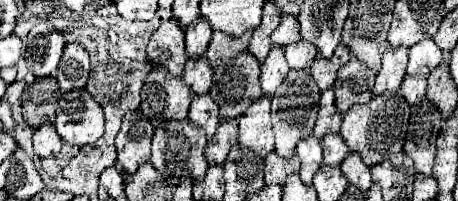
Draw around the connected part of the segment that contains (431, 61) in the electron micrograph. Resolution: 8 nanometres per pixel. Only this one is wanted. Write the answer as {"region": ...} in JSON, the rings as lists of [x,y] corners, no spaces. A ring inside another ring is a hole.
{"region":[[[424,39],[416,43],[410,49],[410,61],[406,75],[416,75],[416,77],[428,77],[440,63],[442,63],[442,51],[432,39]]]}

